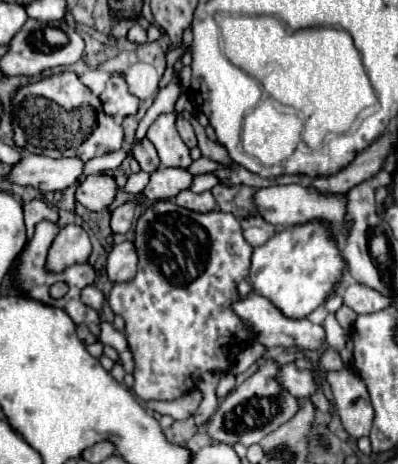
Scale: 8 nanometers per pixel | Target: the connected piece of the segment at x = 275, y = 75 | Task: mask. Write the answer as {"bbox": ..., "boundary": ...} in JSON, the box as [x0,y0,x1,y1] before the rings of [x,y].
{"bbox":[214,16,378,150],"boundary":[[[214,16],[224,38],[224,52],[228,60],[256,78],[264,90],[270,94],[270,98],[278,100],[280,104],[292,106],[300,110],[306,118],[306,128],[302,134],[302,142],[312,150],[322,150],[324,140],[330,134],[346,134],[358,114],[378,104],[376,92],[372,90],[370,78],[366,76],[360,52],[356,50],[352,36],[346,30],[338,30],[332,26],[316,26],[316,28],[302,28],[302,30],[290,30],[280,20],[272,16]]]}

